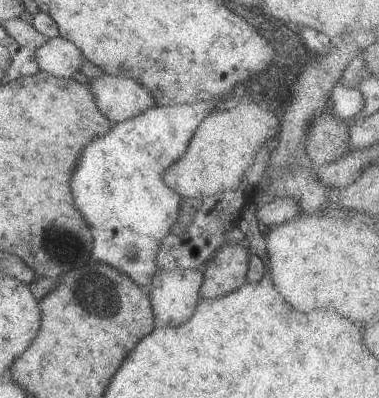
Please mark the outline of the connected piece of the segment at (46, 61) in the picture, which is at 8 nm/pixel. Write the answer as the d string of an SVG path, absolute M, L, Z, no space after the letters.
M51 37L34 50L35 60L41 71L56 77L71 79L83 64L83 53L68 40Z

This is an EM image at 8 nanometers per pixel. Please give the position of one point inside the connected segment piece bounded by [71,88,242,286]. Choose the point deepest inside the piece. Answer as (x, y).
(117, 186)

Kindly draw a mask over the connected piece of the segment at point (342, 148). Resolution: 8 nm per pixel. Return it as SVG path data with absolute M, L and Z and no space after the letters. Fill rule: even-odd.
M330 111L321 112L308 126L306 153L314 167L327 165L346 154L348 125Z

